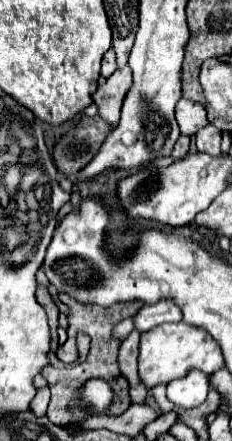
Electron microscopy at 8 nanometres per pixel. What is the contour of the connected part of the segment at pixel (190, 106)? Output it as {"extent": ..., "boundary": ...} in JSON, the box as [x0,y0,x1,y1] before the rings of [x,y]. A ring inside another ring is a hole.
{"extent":[175,98,207,136],"boundary":[[[183,98],[175,106],[175,118],[177,118],[177,124],[185,136],[193,136],[203,126],[207,126],[205,108],[201,108],[201,104],[195,104],[195,102],[189,102]]]}

